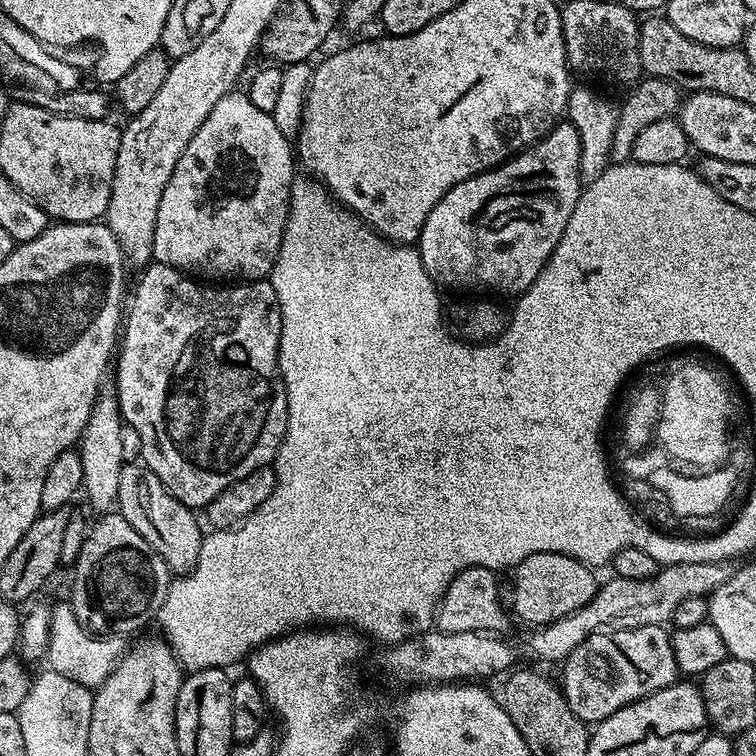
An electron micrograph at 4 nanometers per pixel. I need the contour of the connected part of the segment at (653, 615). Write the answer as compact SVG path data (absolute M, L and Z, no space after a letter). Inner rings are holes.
M719 560L718 562L678 562L677 564L665 564L658 571L656 571L650 578L622 578L621 576L613 575L612 580L608 580L597 587L594 598L590 598L590 602L586 602L586 606L582 606L578 610L574 610L574 614L566 614L562 618L558 618L552 624L546 624L535 629L536 632L528 640L528 648L540 660L557 660L563 662L568 659L568 655L572 653L578 646L582 646L582 642L586 638L590 638L599 632L617 632L618 630L630 630L631 628L641 628L642 626L664 626L671 621L674 609L677 608L681 602L688 601L689 598L707 598L712 595L712 592L722 586L722 582L728 582L732 575L736 573L737 565L732 560Z

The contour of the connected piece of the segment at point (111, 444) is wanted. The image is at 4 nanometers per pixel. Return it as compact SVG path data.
M104 390L96 397L90 418L78 441L78 451L82 458L83 495L88 495L88 504L96 514L111 512L116 508L118 498L118 478L122 478L124 456L124 432L126 425L120 414L120 404L115 391Z

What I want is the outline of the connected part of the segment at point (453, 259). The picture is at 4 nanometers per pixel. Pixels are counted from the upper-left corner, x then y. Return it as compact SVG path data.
M561 122L547 136L543 136L538 143L524 149L522 152L517 152L512 159L504 161L496 168L487 168L484 172L474 174L470 178L466 178L466 182L458 182L458 186L454 186L449 190L442 198L442 202L438 202L438 206L434 206L434 210L430 210L430 218L426 218L426 222L422 226L418 251L428 271L428 277L435 280L437 285L443 287L445 284L448 288L465 288L468 292L476 292L472 294L491 294L493 297L519 297L520 293L535 282L538 274L544 269L545 264L552 256L552 251L558 246L558 242L566 230L566 222L570 222L570 214L574 214L574 206L578 202L582 191L579 176L579 150L578 130L575 129L572 123Z

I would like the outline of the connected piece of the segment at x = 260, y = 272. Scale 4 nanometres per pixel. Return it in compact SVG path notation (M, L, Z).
M240 90L230 91L222 98L218 98L218 104L214 106L214 110L210 110L206 122L198 126L198 134L194 134L186 150L182 150L182 158L178 158L178 166L174 166L174 174L170 174L170 182L166 182L166 190L162 190L162 202L158 202L158 222L154 230L152 260L158 264L168 264L171 268L176 268L179 272L193 278L207 278L212 282L251 282L271 277L272 267L278 258L278 250L282 246L282 234L286 230L288 200L292 197L292 185L298 176L296 168L298 172L298 160L294 155L293 141L284 136L282 130L278 130L272 113L258 110L258 106L254 106L254 102L250 102L248 95Z

